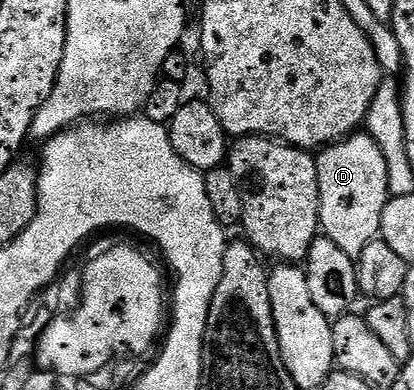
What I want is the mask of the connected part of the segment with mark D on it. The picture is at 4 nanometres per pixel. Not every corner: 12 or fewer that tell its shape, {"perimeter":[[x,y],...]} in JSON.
{"perimeter":[[355,132],[317,155],[320,230],[357,259],[390,201],[384,152]]}

